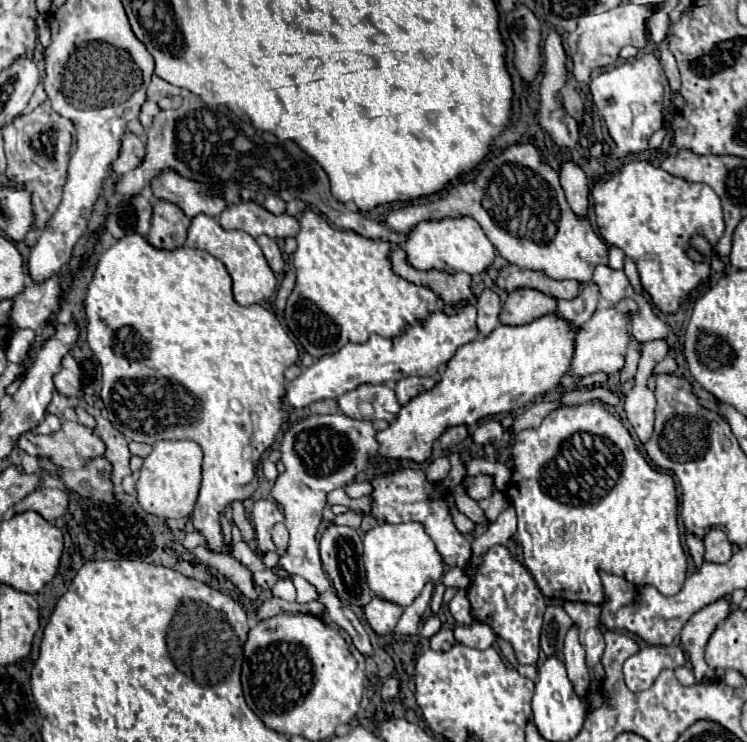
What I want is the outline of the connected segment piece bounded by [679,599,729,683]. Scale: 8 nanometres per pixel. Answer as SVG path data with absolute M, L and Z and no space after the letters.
M719 599L707 607L703 607L701 611L697 611L681 629L679 639L681 639L681 649L685 651L685 655L689 657L691 665L693 665L693 675L699 683L705 681L713 681L715 679L715 671L705 663L703 653L705 653L705 645L713 633L713 629L729 615L729 603L725 599Z

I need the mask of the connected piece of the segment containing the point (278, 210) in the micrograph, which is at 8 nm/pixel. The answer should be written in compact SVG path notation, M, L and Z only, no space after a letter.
M269 195L267 199L265 199L265 209L267 211L271 211L273 215L281 215L281 213L285 213L285 201L281 199L281 197L277 197L277 195Z

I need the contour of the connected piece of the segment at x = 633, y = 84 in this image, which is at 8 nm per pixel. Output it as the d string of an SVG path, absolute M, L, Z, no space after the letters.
M651 53L641 55L639 59L627 59L621 61L621 65L613 67L611 71L605 69L591 81L591 93L593 103L597 105L599 113L605 119L605 125L609 129L611 139L615 141L615 147L611 147L609 157L621 159L631 153L643 153L647 151L649 137L661 129L663 125L663 67L659 59Z

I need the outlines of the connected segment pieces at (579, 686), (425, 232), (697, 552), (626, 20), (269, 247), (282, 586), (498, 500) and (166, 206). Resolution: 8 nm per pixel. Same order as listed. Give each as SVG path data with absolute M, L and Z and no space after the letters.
M573 625L565 637L565 649L563 649L563 663L569 675L569 681L573 685L573 691L585 699L589 685L591 685L591 677L585 665L585 651L577 639L577 627Z
M461 217L461 219L443 219L443 221L423 221L419 223L405 241L405 251L407 259L415 269L429 271L437 269L443 273L459 273L465 271L469 275L483 273L495 259L495 247L493 243L485 237L483 229L479 223L471 217Z
M687 535L687 541L685 541L685 543L687 543L687 547L689 547L689 553L691 553L695 565L701 567L703 555L705 555L705 547L703 547L701 539L697 539L697 537L693 537L693 535Z
M621 3L615 9L609 9L599 15L585 15L581 17L577 29L567 35L569 51L573 57L573 75L577 81L587 83L593 69L609 67L617 63L619 51L625 45L633 45L637 49L643 49L647 45L647 19L651 17L653 7L649 5L635 5L635 3Z
M267 235L257 237L257 243L259 243L269 267L273 269L273 273L279 275L283 271L283 257L281 257L281 249L277 247L277 243L271 237L267 237Z
M279 579L271 590L273 596L277 596L288 602L295 602L296 600L296 589L292 581L289 579Z
M495 491L491 497L481 499L481 501L479 501L479 507L483 509L485 519L489 519L489 523L493 523L493 521L499 517L499 513L507 507L507 501L505 501L505 495L503 495L503 493Z
M159 199L157 205L153 207L153 221L147 241L153 247L163 247L163 249L181 247L185 243L189 223L191 219L185 217L185 213L177 205Z

